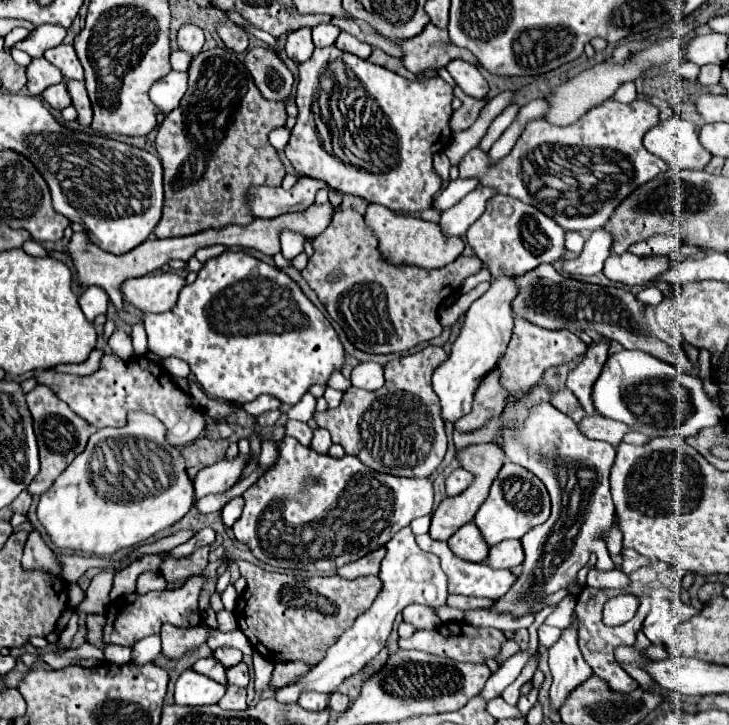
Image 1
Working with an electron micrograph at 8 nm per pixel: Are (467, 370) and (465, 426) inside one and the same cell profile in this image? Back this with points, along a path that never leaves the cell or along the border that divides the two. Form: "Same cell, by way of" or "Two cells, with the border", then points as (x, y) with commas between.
Two cells, with the border (455, 425), (458, 420), (461, 420), (472, 411), (474, 394), (480, 387), (481, 381), (497, 367)

